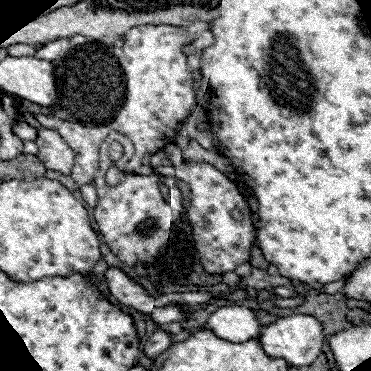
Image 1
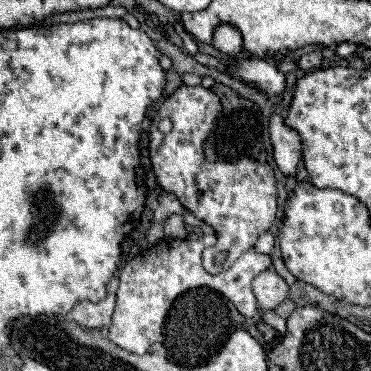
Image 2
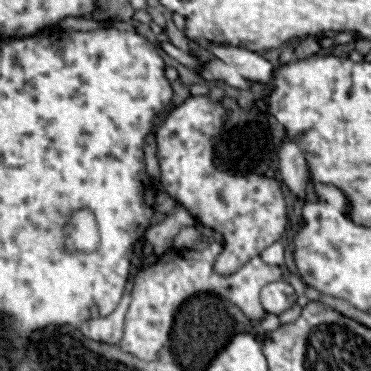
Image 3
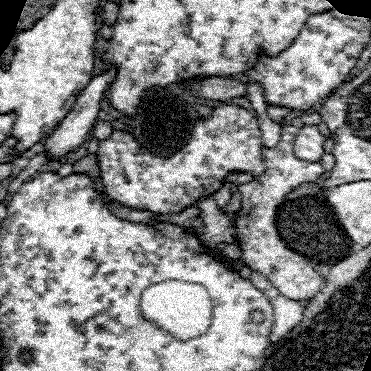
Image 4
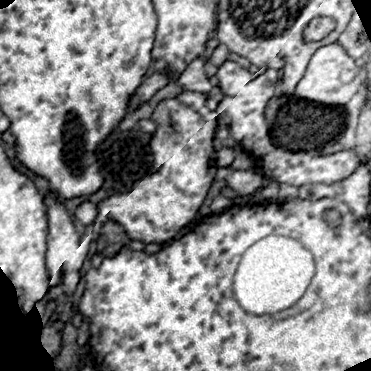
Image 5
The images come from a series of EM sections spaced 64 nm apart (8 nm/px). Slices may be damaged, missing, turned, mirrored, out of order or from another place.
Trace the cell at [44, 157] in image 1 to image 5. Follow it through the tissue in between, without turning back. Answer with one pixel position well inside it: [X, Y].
[233, 80]

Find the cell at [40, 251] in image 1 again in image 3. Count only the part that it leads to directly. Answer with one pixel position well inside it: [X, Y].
[332, 257]

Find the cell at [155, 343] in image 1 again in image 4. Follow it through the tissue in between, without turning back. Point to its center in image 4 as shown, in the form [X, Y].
[108, 12]

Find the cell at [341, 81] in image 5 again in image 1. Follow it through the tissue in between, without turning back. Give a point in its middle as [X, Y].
[31, 79]

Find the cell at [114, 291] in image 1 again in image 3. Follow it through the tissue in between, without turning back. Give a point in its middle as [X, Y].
[294, 170]

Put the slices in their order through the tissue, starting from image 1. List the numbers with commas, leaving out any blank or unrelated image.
1, 2, 3, 4, 5

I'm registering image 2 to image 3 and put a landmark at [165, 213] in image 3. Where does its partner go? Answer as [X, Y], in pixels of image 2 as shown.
[157, 205]

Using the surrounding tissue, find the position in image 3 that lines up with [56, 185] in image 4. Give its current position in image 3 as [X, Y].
[148, 72]

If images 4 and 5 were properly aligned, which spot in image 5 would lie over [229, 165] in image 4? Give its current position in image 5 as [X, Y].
[208, 133]

